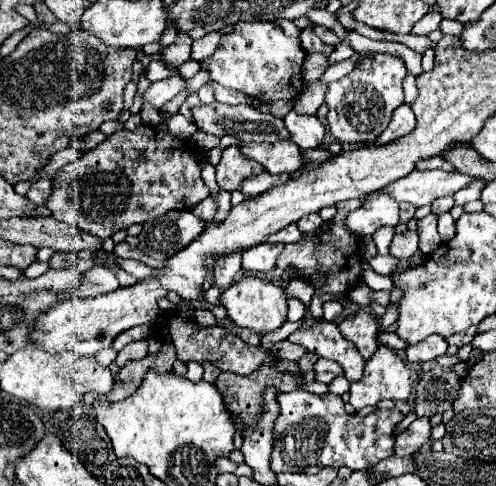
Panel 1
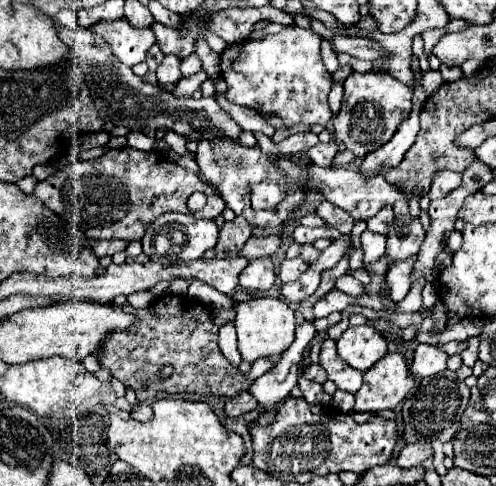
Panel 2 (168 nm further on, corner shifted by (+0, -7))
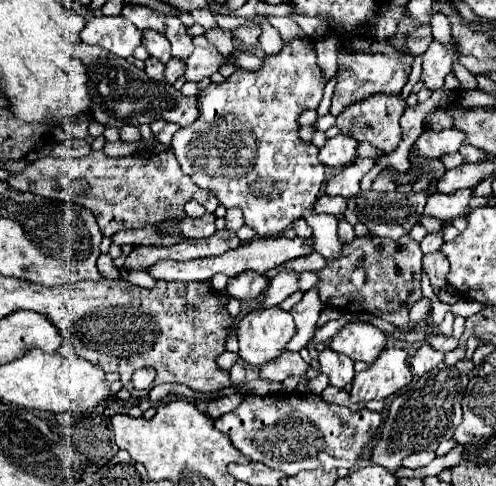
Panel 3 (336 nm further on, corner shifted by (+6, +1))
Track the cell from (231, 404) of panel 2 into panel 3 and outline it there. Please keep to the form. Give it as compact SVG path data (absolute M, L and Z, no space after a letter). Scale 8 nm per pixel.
M228 394L228 396L218 396L216 400L212 400L208 404L208 416L210 418L218 418L234 408L238 408L238 404L242 404L244 394Z

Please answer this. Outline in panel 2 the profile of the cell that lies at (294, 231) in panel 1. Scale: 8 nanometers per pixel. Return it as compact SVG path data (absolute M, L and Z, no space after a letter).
M266 236L266 238L250 238L244 248L240 250L242 256L246 256L248 260L254 258L262 258L262 256L270 256L276 252L276 248L280 246L280 236Z

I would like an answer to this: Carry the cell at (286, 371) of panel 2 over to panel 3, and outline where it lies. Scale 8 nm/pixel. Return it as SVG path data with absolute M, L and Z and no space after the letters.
M312 288L304 294L302 302L298 302L290 310L290 314L296 320L296 334L290 338L290 344L286 344L286 352L298 352L312 340L322 308L324 308L324 304L320 302L316 288Z

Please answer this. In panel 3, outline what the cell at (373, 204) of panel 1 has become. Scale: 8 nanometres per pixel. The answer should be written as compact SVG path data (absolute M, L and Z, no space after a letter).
M286 270L286 272L276 274L268 284L266 300L262 300L260 306L266 308L266 306L280 304L284 298L288 298L290 294L294 294L298 290L298 280L300 280L300 272L294 272L294 270Z

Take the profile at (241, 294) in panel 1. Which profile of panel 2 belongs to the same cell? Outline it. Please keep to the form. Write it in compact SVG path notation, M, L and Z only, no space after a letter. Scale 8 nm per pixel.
M254 298L236 304L236 332L238 332L238 352L242 360L254 364L258 358L270 358L282 354L294 342L294 312L278 298Z

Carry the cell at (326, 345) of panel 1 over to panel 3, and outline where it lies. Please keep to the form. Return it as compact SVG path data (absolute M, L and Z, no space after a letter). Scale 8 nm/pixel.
M324 348L318 356L320 360L320 372L324 372L330 378L330 384L336 388L344 388L352 376L354 376L354 362L348 356L336 354L330 348Z

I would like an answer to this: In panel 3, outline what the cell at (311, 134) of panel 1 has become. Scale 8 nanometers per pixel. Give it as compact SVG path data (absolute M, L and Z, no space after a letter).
M344 134L328 138L326 144L320 148L318 160L322 160L322 164L326 164L326 166L342 168L356 160L356 146L358 146L358 142Z

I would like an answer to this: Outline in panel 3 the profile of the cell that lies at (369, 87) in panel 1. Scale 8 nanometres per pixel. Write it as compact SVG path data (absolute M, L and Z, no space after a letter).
M398 94L398 96L368 96L366 100L346 106L338 114L336 126L342 130L342 134L352 136L358 142L370 142L378 150L390 154L400 142L400 118L402 118L404 110L406 110L406 100L402 98L402 94Z

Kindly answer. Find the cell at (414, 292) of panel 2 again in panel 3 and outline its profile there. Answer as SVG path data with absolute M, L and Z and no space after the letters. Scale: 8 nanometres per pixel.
M438 232L438 234L428 234L422 242L420 242L420 250L422 250L422 254L432 254L432 252L436 252L436 250L440 250L440 246L442 246L442 234Z

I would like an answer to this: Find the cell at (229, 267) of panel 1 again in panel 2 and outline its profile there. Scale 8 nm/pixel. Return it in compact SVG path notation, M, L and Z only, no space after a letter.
M236 216L232 222L226 222L224 228L220 230L220 240L216 246L216 258L236 258L240 256L240 248L244 246L244 242L250 238L252 234L252 226Z

